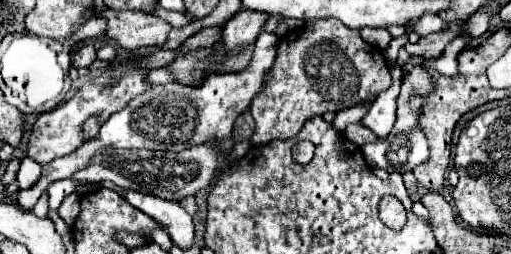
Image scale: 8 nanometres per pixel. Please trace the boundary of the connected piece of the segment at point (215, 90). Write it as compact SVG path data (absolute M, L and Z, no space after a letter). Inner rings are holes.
M262 31L254 43L254 55L250 65L240 73L224 73L224 75L210 75L202 87L186 87L180 83L166 83L156 85L134 97L120 113L114 113L100 129L100 137L88 141L76 149L76 153L68 157L54 159L52 163L42 167L40 179L24 191L18 191L18 203L24 209L32 209L40 195L48 189L48 185L56 179L66 179L78 169L86 167L94 151L102 151L106 147L114 149L152 149L152 151L180 151L188 149L188 145L202 145L204 141L212 139L228 139L232 133L232 125L240 113L244 113L250 101L264 89L264 81L268 69L272 69L272 61L276 59L276 43L278 37L272 33Z

